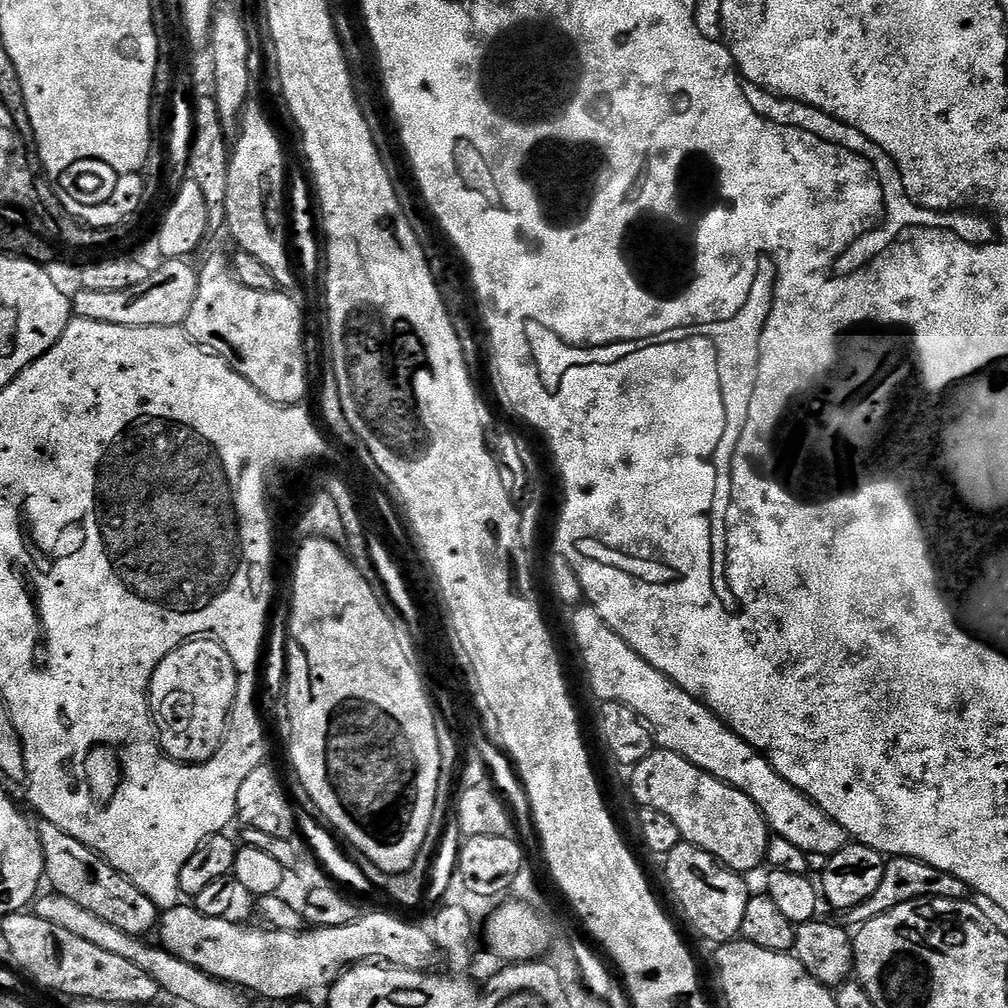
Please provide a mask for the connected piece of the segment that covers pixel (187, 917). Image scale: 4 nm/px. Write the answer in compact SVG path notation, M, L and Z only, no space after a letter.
M181 902L175 908L169 908L158 921L159 943L170 954L190 962L198 970L223 980L225 984L235 984L249 993L257 992L268 1000L289 1000L307 997L315 988L327 989L336 983L340 973L349 966L365 962L383 962L394 968L409 968L415 972L431 969L432 959L438 956L438 949L427 927L419 928L400 916L391 916L388 912L368 912L357 915L354 922L346 926L333 928L312 928L302 932L284 932L280 928L259 926L251 928L248 924L235 924L232 918L206 918L198 914L195 906L186 906Z

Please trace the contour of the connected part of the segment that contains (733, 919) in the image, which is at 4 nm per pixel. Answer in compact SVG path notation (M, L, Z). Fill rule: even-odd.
M683 842L668 852L663 864L669 890L676 895L685 918L702 939L713 940L713 945L719 946L740 936L750 895L748 884L744 881L747 879L741 873L733 872L706 850Z

